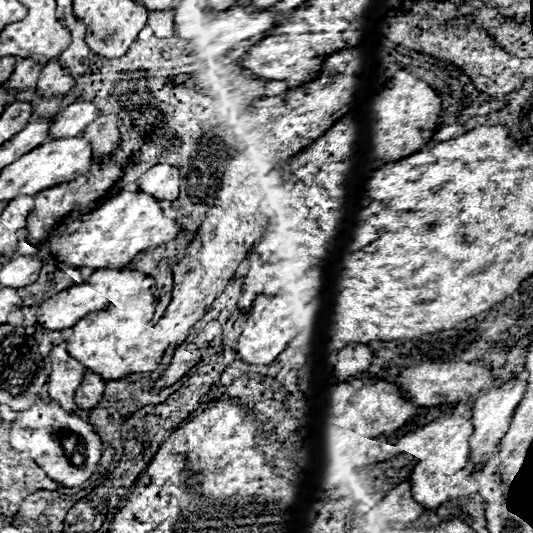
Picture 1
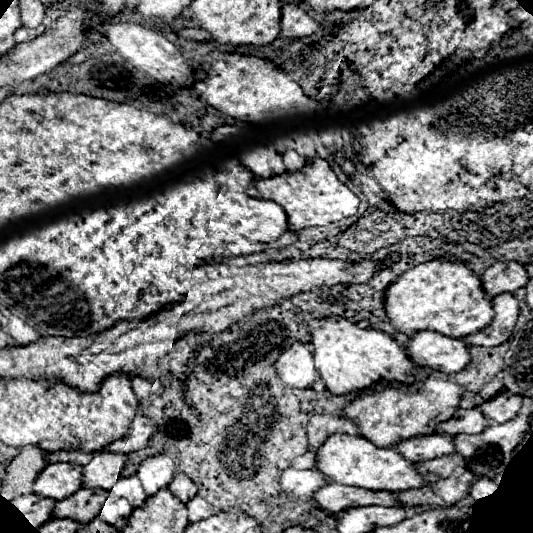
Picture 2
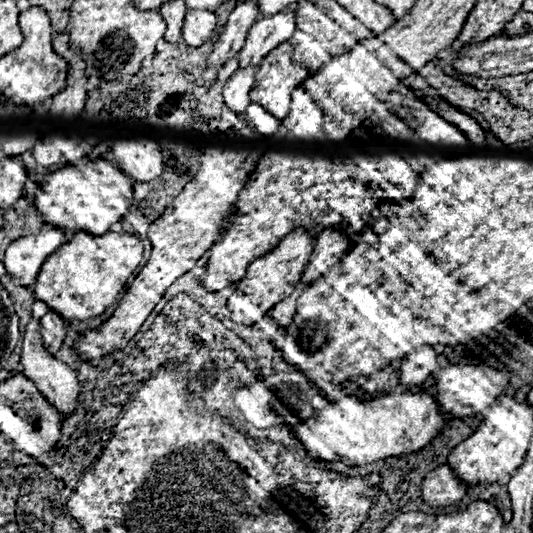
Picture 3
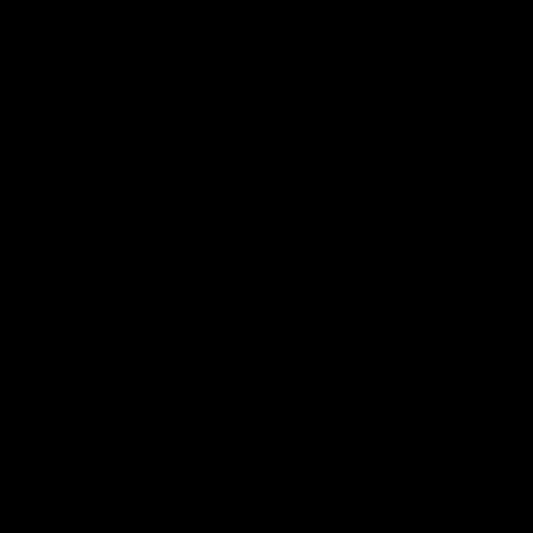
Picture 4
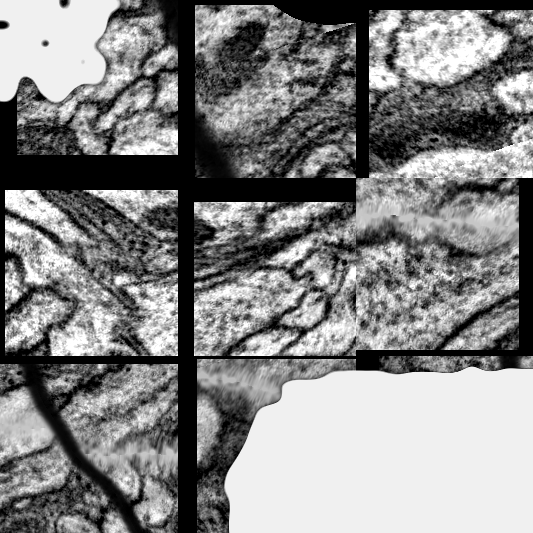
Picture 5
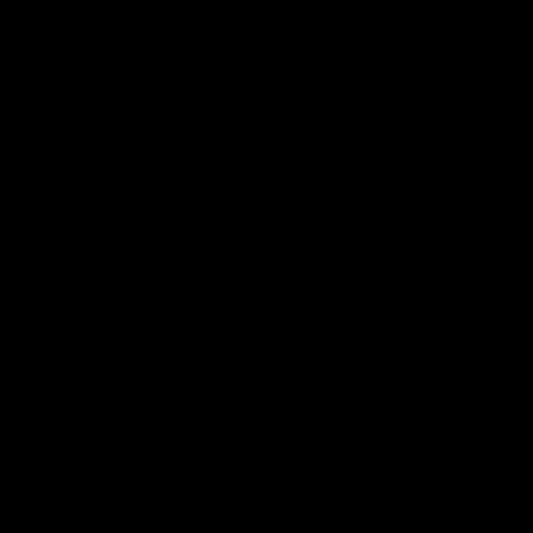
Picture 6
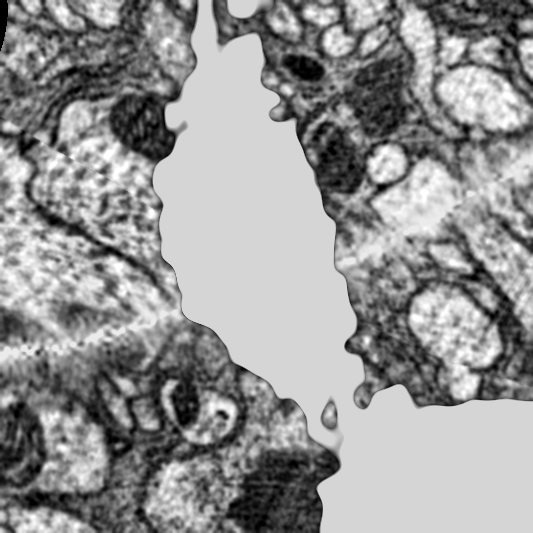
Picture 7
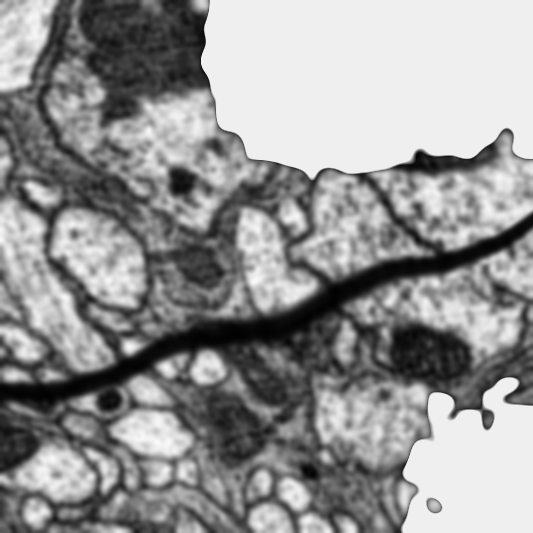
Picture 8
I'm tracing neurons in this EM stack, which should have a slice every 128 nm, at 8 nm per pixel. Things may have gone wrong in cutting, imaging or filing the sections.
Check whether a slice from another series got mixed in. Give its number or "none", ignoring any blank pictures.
none

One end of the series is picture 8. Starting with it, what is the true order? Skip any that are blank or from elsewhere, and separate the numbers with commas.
8, 7, 2, 1, 3, 5

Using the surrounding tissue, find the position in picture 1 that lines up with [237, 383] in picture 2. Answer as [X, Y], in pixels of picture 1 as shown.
[196, 132]

